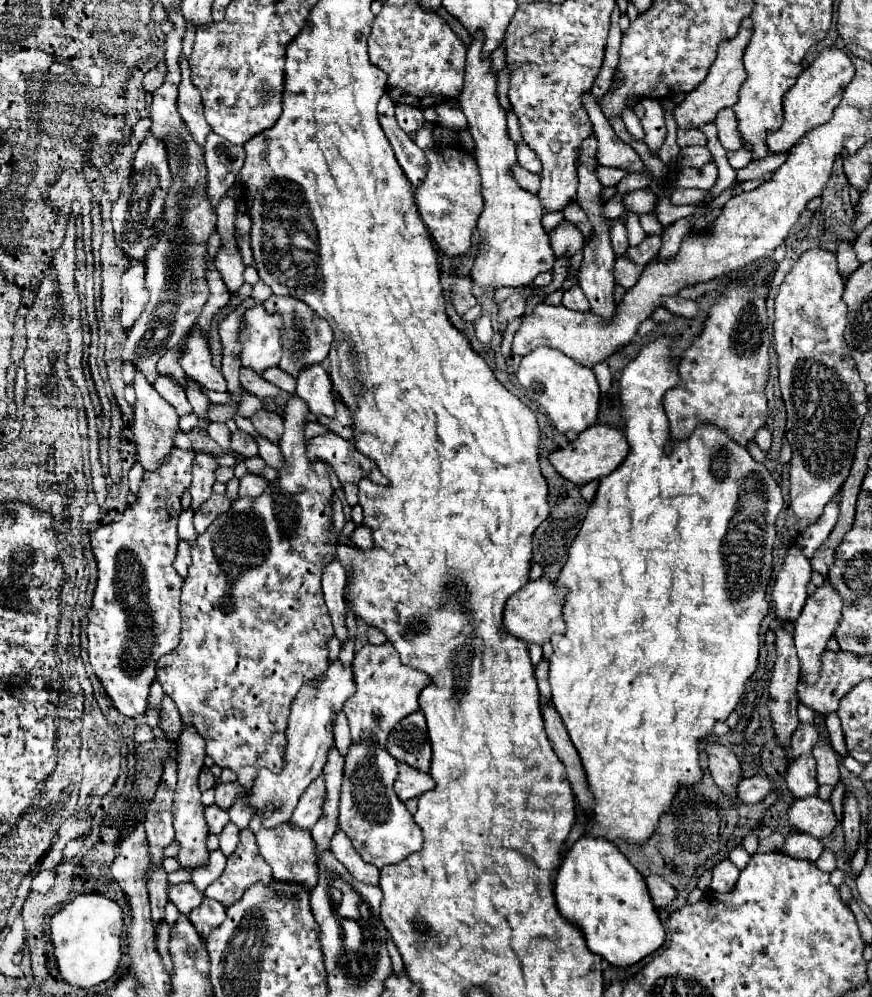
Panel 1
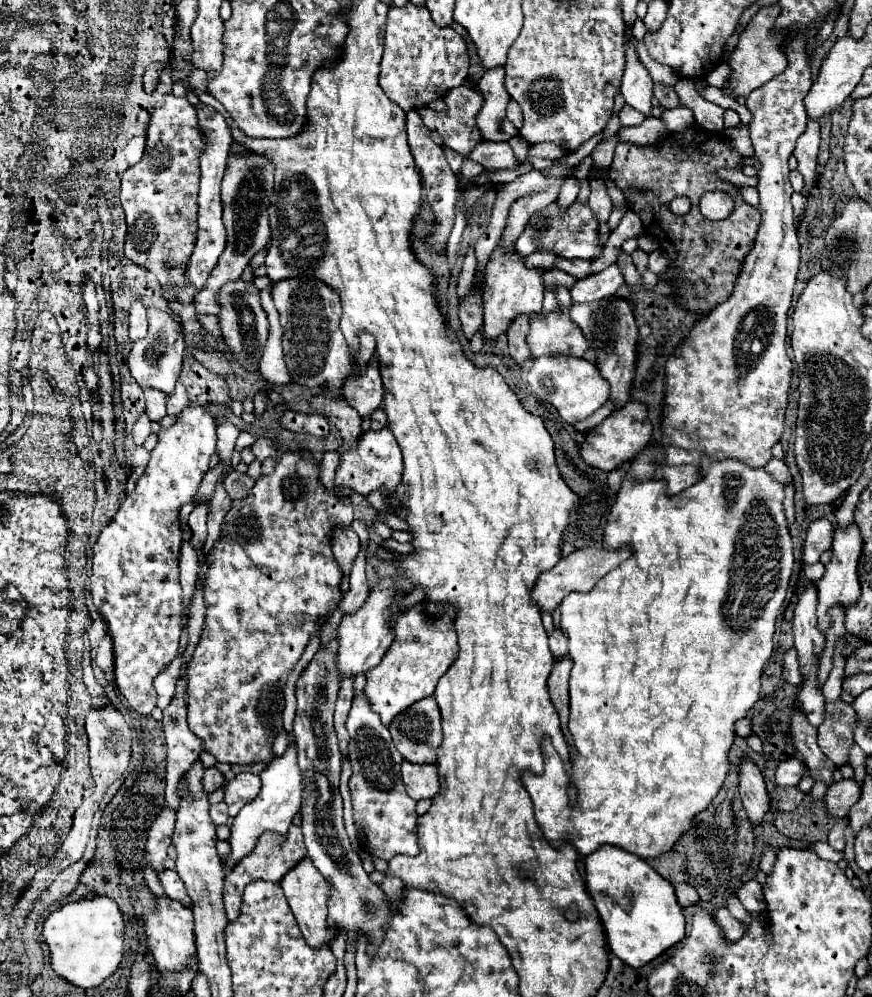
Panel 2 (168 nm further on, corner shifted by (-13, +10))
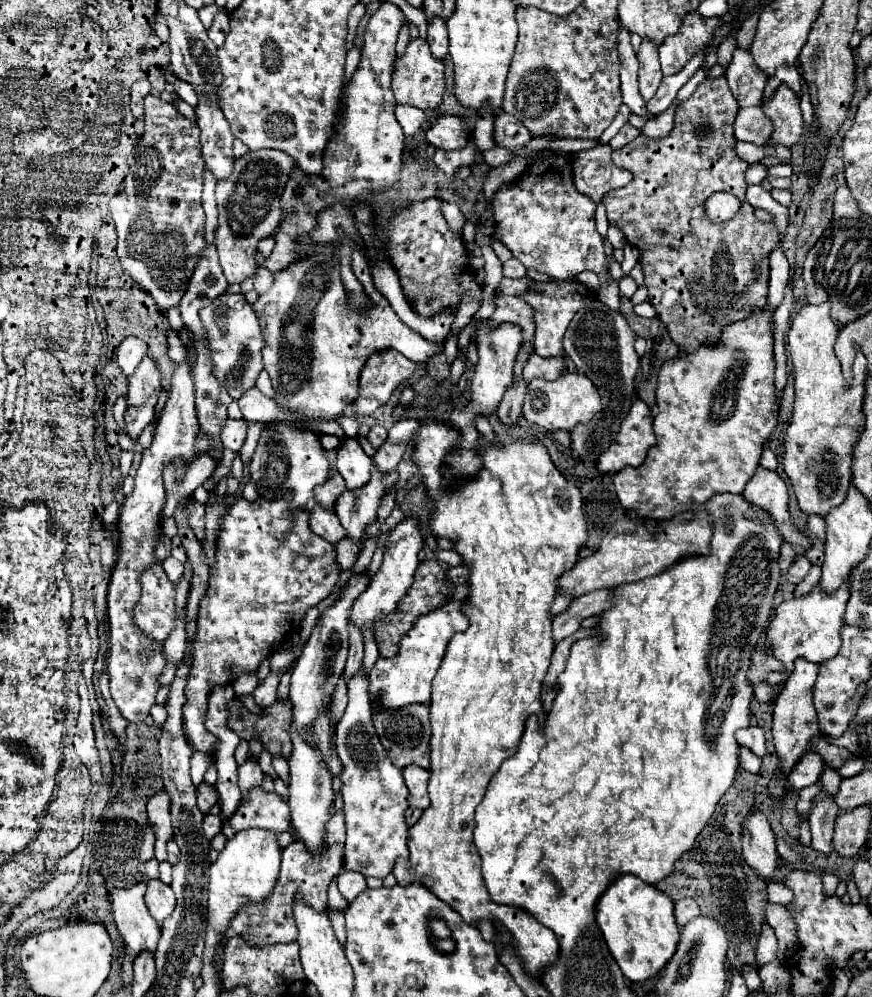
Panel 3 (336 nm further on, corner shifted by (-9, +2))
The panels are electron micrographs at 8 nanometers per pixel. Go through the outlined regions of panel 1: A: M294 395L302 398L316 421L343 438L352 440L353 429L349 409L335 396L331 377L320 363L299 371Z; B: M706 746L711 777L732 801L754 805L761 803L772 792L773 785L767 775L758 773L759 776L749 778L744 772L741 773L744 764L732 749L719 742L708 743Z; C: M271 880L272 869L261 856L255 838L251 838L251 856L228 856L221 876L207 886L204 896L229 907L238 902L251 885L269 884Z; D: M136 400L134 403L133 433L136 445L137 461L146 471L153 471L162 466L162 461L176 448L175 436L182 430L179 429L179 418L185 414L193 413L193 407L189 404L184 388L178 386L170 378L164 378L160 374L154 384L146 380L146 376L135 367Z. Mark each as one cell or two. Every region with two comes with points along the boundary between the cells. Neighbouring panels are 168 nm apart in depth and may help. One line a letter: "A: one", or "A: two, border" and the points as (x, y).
A: two, border (335, 396), (333, 398), (335, 414), (331, 417), (319, 414), (316, 417)
B: two, border (745, 775), (736, 784), (736, 801)
C: one
D: two, border (154, 384), (155, 389), (180, 416)

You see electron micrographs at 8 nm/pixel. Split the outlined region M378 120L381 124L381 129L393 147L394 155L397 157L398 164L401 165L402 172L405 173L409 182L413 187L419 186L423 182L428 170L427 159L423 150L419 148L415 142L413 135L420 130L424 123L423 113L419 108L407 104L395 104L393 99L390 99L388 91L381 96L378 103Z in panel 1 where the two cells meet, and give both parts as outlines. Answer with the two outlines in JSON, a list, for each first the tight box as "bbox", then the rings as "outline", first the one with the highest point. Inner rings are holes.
[{"bbox":[378,91,427,187],"outline":[[[386,91],[378,103],[378,120],[385,137],[393,147],[402,172],[405,173],[411,185],[416,187],[423,182],[427,173],[427,159],[423,150],[415,144],[413,136],[407,135],[399,127],[395,110],[396,104]]]},{"bbox":[395,104,425,136],"outline":[[[397,104],[395,115],[401,130],[410,136],[420,130],[425,123],[421,110],[413,105]]]}]

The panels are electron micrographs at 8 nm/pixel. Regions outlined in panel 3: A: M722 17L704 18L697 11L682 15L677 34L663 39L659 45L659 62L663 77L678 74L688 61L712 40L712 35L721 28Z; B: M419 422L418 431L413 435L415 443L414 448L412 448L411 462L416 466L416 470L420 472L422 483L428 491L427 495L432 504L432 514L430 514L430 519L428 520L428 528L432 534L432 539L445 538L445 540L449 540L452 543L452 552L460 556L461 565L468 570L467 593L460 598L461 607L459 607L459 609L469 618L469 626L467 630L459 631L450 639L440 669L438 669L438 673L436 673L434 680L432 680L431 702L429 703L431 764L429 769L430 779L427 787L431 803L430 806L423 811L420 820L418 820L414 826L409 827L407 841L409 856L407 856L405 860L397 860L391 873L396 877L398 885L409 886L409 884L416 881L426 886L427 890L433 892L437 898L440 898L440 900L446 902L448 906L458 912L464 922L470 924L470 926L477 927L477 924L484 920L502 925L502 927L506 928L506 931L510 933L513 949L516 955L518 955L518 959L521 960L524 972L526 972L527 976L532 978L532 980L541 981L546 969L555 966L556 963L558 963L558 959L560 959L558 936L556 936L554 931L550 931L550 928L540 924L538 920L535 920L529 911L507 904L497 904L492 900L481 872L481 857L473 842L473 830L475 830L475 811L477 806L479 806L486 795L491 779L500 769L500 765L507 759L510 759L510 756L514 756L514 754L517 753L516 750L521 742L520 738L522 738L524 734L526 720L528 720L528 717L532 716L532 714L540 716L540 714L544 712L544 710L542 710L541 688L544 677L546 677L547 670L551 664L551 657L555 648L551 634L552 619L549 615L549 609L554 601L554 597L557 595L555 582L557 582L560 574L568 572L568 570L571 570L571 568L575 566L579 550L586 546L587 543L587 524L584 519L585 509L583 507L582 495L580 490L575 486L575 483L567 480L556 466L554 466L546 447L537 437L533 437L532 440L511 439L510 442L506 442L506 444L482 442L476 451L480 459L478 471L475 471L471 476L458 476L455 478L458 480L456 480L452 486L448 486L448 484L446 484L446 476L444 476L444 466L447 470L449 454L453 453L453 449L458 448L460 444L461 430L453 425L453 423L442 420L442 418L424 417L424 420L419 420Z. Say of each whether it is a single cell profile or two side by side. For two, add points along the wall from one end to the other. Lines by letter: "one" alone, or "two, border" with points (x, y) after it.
A: one
B: one

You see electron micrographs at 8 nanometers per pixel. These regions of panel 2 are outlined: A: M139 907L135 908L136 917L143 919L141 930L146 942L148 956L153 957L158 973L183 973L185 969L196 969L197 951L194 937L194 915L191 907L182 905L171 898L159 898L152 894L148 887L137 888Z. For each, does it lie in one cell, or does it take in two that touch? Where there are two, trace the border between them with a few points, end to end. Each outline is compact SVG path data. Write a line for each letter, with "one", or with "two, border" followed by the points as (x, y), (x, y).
A: one

